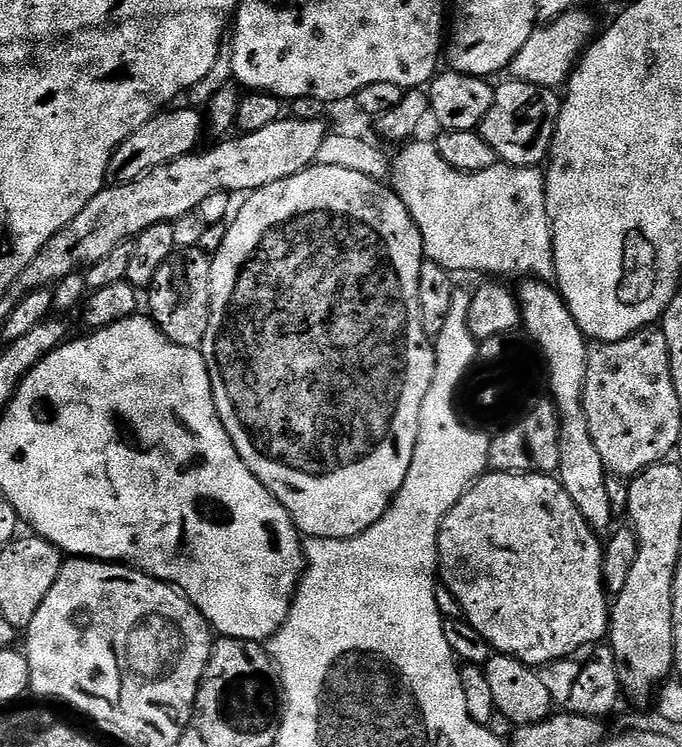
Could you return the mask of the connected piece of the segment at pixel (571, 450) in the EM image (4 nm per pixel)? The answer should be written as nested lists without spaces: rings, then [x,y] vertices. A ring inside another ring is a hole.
[[[528,278],[521,284],[524,285],[518,288],[518,299],[522,324],[525,329],[528,327],[527,335],[534,341],[535,347],[544,351],[548,376],[552,379],[550,396],[560,411],[560,485],[566,490],[566,494],[570,494],[574,506],[578,506],[582,518],[586,518],[592,531],[597,534],[607,533],[613,527],[614,520],[614,514],[610,510],[610,498],[606,495],[606,478],[609,473],[594,446],[594,438],[590,438],[590,426],[586,426],[584,413],[589,341],[578,322],[574,322],[563,296],[551,283]]]

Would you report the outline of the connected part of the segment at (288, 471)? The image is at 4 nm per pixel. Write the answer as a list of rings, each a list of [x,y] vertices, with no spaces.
[[[315,163],[312,167],[294,174],[282,182],[274,182],[270,186],[259,188],[245,200],[248,201],[237,210],[236,217],[230,220],[226,238],[222,238],[222,246],[212,256],[212,309],[210,310],[210,326],[206,326],[206,338],[202,351],[206,370],[210,374],[214,406],[226,434],[230,434],[230,438],[234,442],[238,454],[246,462],[246,466],[272,491],[274,498],[278,498],[278,502],[282,502],[282,506],[290,513],[292,520],[296,523],[296,529],[300,533],[308,538],[338,538],[339,540],[357,536],[370,526],[374,526],[374,522],[378,522],[378,518],[382,518],[382,514],[386,514],[386,510],[391,506],[392,499],[398,494],[402,482],[406,482],[406,474],[410,470],[410,462],[414,458],[414,446],[418,442],[422,398],[426,398],[426,390],[430,390],[430,382],[434,382],[436,349],[433,341],[426,334],[426,330],[422,330],[422,318],[418,306],[418,278],[426,259],[422,234],[418,230],[414,218],[410,218],[402,198],[398,198],[391,187],[385,186],[379,180],[366,178],[366,174],[354,174],[354,170],[342,170],[342,166],[322,166]]]

